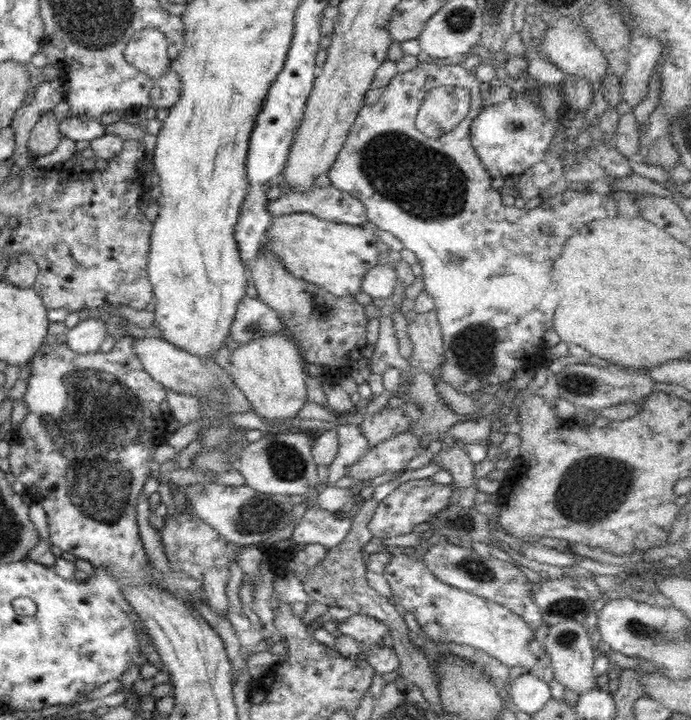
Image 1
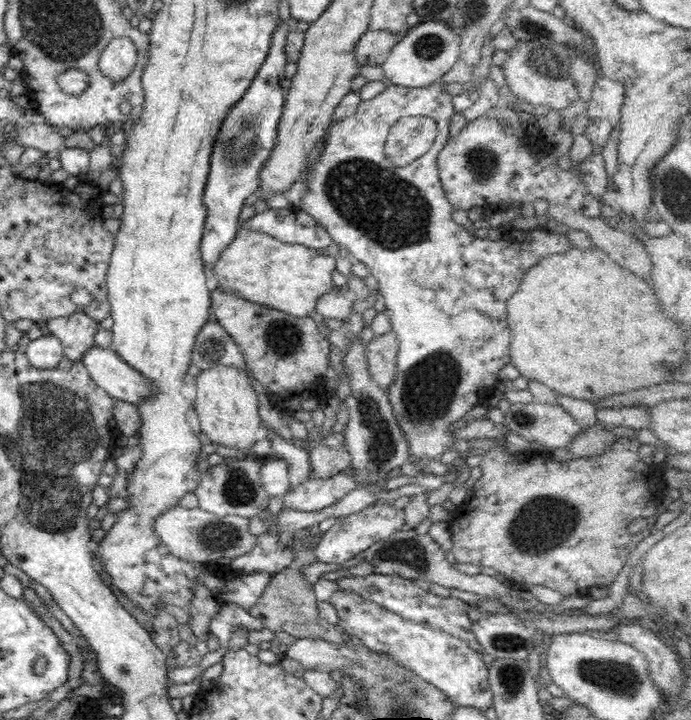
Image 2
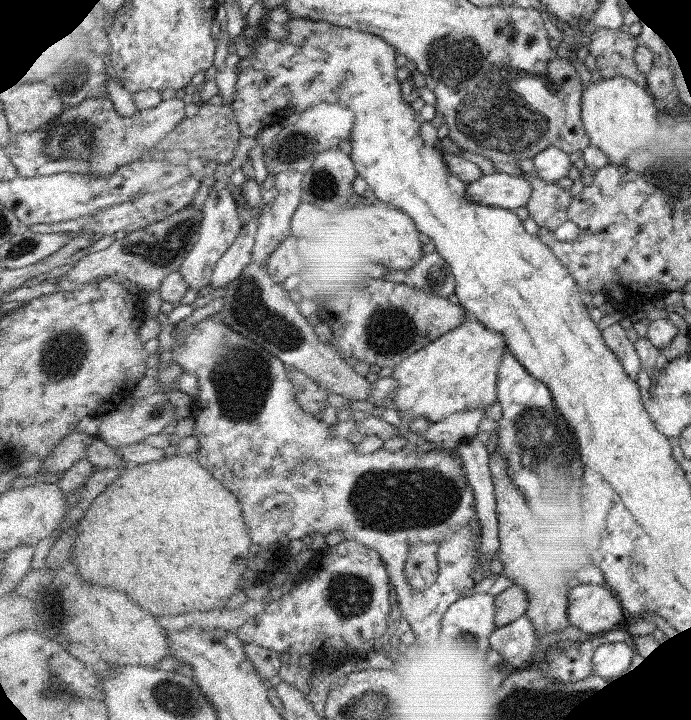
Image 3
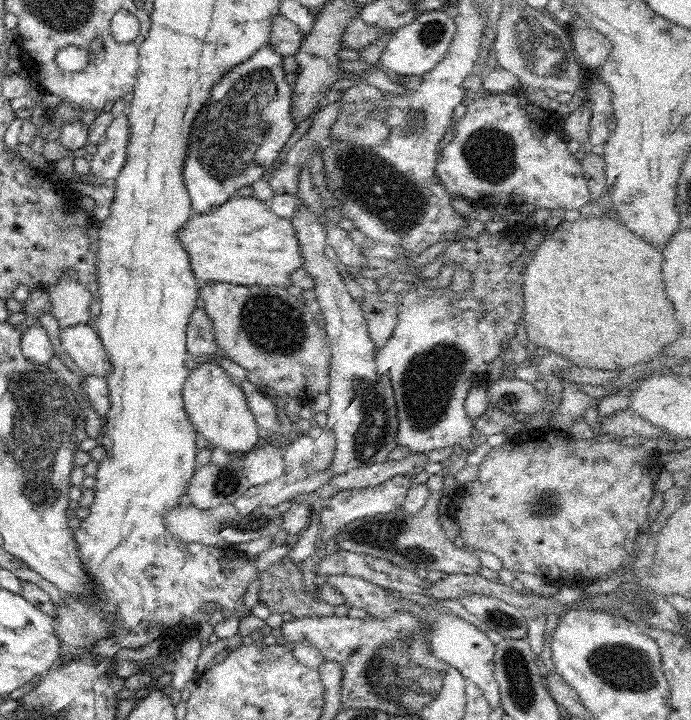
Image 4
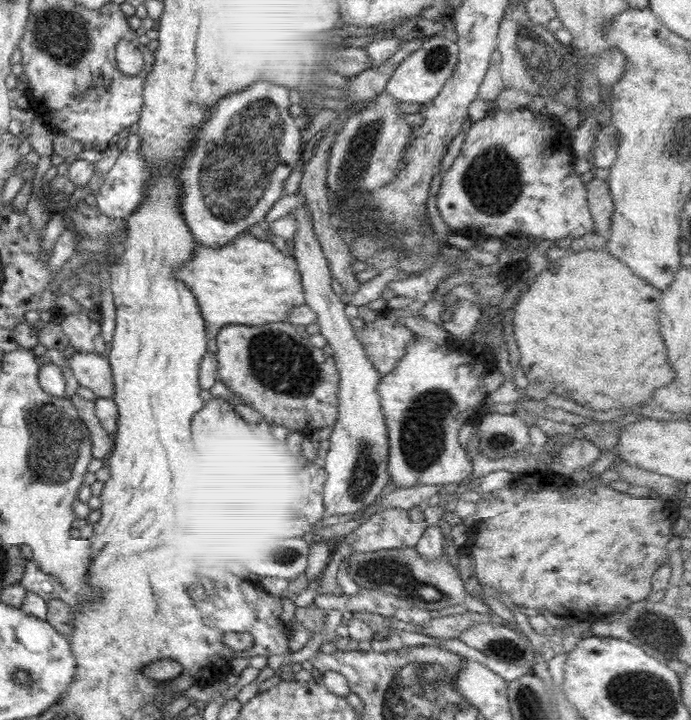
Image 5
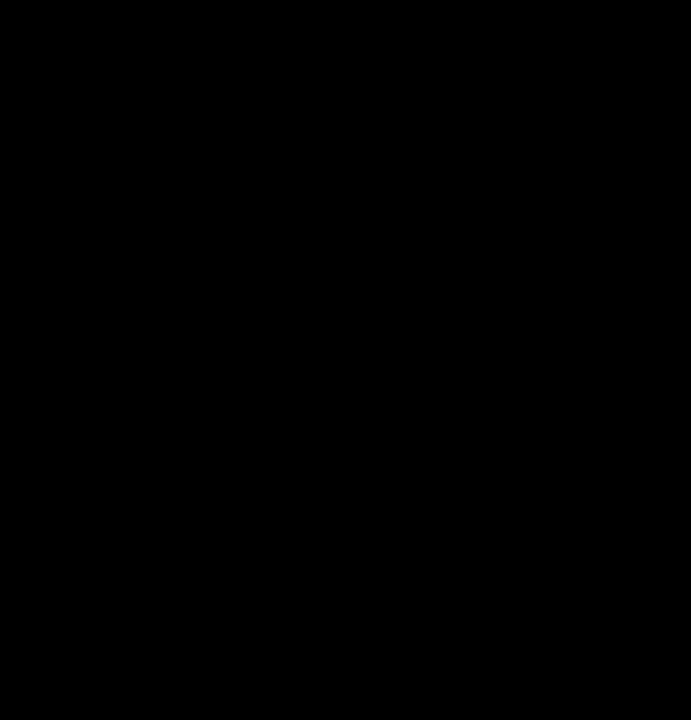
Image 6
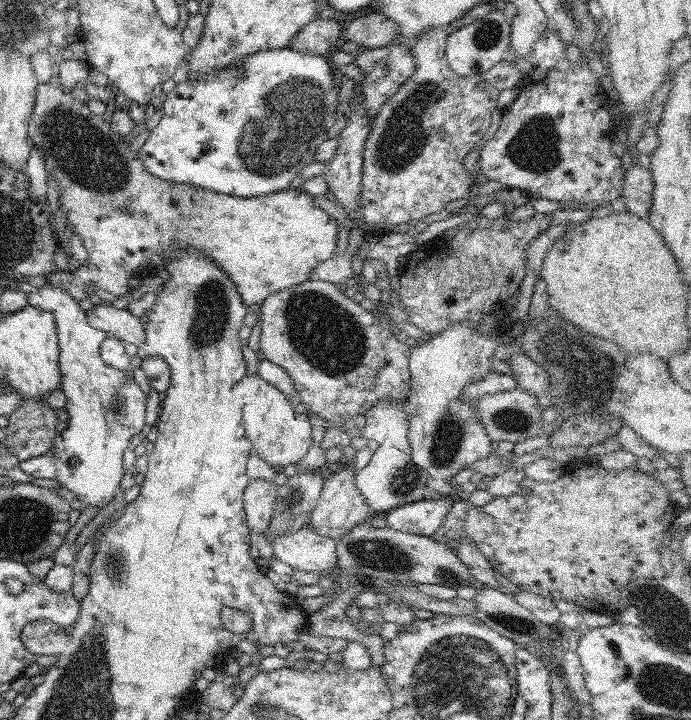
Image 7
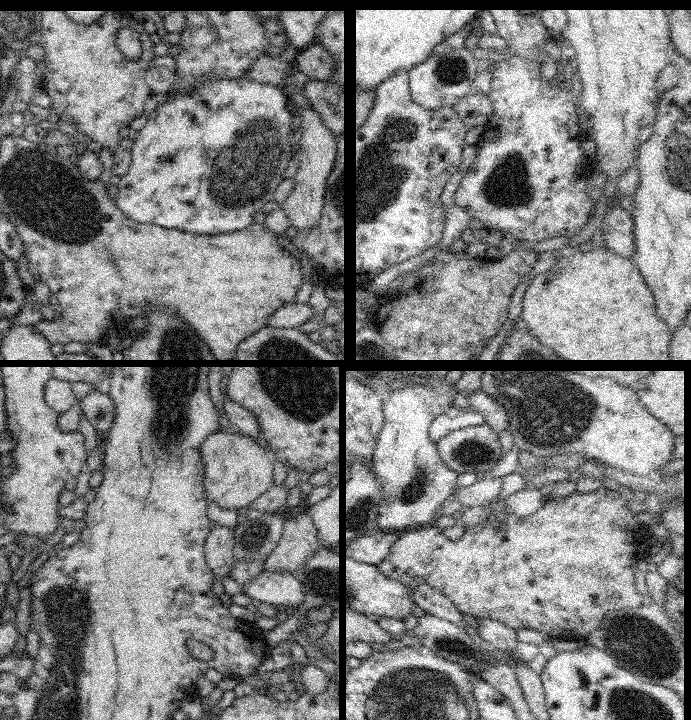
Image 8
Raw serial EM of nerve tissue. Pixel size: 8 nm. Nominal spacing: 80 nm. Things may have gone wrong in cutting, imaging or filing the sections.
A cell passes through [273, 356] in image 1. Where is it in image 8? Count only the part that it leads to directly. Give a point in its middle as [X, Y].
[235, 473]

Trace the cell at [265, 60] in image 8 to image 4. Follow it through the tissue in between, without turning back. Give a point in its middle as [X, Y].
[285, 39]

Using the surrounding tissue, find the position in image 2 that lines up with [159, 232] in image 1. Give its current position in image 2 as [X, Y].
[121, 248]

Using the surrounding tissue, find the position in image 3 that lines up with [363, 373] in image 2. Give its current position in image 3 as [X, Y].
[309, 359]

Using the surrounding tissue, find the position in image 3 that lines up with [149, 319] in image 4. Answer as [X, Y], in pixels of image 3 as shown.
[479, 251]

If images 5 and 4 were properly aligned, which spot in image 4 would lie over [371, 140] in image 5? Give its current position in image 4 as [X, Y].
[368, 108]

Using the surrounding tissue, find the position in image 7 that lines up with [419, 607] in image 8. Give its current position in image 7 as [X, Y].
[467, 577]

